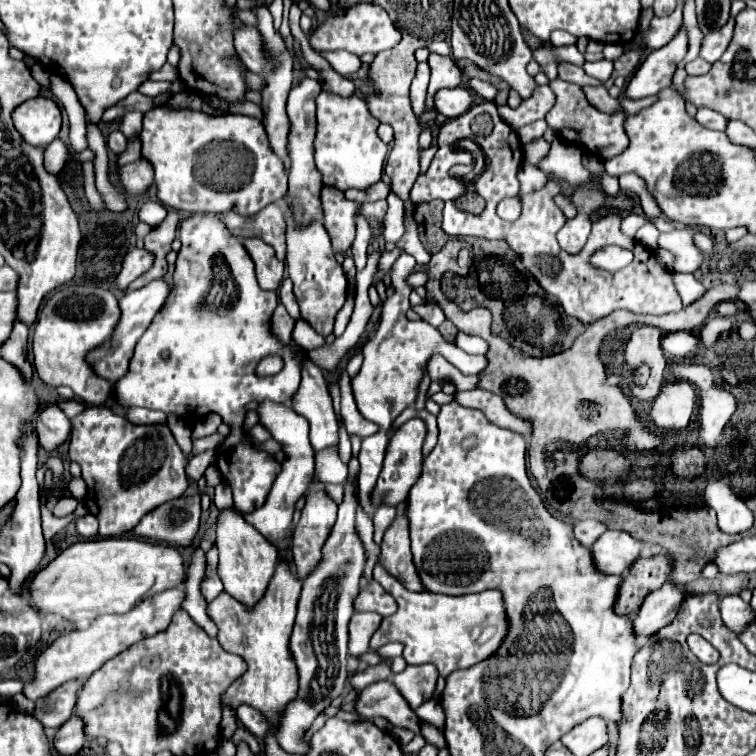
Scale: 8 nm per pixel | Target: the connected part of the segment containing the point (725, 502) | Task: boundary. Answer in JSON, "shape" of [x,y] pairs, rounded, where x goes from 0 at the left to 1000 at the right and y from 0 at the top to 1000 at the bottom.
{"shape":[[[943,635],[934,643],[931,653],[939,672],[947,675],[950,696],[960,706],[981,706],[995,698],[995,677],[984,661],[968,653],[960,635]]]}

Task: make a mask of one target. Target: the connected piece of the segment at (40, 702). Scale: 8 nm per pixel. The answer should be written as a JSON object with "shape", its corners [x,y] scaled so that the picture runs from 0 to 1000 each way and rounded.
{"shape":[[[87,902],[85,907],[69,913],[58,923],[48,926],[45,950],[53,952],[53,958],[63,966],[77,966],[98,942],[101,931],[101,915],[106,913],[108,902]]]}

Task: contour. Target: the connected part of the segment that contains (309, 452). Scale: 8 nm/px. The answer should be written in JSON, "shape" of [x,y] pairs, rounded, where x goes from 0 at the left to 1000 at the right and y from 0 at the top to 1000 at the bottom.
{"shape":[[[349,529],[341,534],[341,553],[344,553],[344,561],[373,590],[378,608],[373,611],[373,622],[365,630],[365,638],[357,648],[352,667],[347,672],[341,672],[339,677],[325,679],[325,688],[331,693],[336,693],[360,720],[365,720],[368,728],[376,728],[381,722],[378,714],[384,709],[384,690],[386,690],[386,680],[389,680],[389,667],[407,648],[407,640],[415,630],[415,616],[418,616],[415,601],[418,598],[407,582],[407,556],[402,556],[402,550],[386,545],[386,540],[381,540],[378,534],[365,534],[362,529]]]}

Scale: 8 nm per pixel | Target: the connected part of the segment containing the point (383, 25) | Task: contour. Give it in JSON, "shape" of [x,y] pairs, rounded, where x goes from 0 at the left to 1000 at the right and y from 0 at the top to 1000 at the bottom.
{"shape":[[[474,3],[458,13],[458,19],[434,21],[426,32],[421,32],[410,45],[410,61],[423,69],[442,69],[442,66],[460,66],[463,71],[479,74],[484,69],[500,71],[503,66],[513,66],[521,58],[529,56],[529,42],[513,24],[511,13],[489,5],[489,3]]]}

